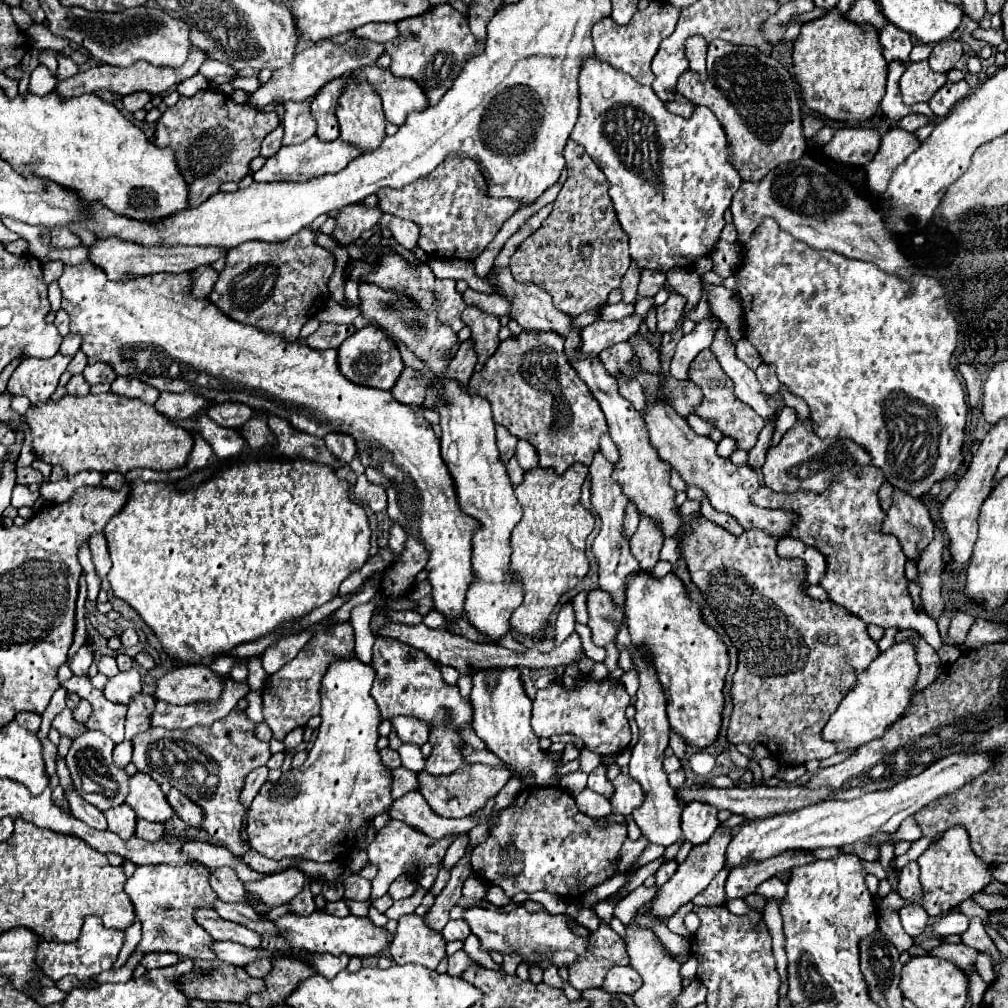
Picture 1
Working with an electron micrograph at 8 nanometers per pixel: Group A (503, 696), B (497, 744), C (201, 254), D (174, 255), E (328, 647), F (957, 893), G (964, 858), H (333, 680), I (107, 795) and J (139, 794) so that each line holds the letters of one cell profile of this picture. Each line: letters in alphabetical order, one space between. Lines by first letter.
A B
C D
E
F G
H
I
J

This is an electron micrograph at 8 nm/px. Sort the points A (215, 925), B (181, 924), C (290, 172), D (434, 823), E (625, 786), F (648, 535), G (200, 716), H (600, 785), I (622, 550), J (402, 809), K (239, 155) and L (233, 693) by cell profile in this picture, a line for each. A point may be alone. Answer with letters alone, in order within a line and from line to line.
A
B
C
D J
E
F
G L
H
I
K

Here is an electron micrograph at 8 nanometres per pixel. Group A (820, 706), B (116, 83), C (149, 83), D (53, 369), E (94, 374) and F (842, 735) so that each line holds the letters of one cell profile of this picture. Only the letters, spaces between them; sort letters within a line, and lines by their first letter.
A
B C
D
E
F

